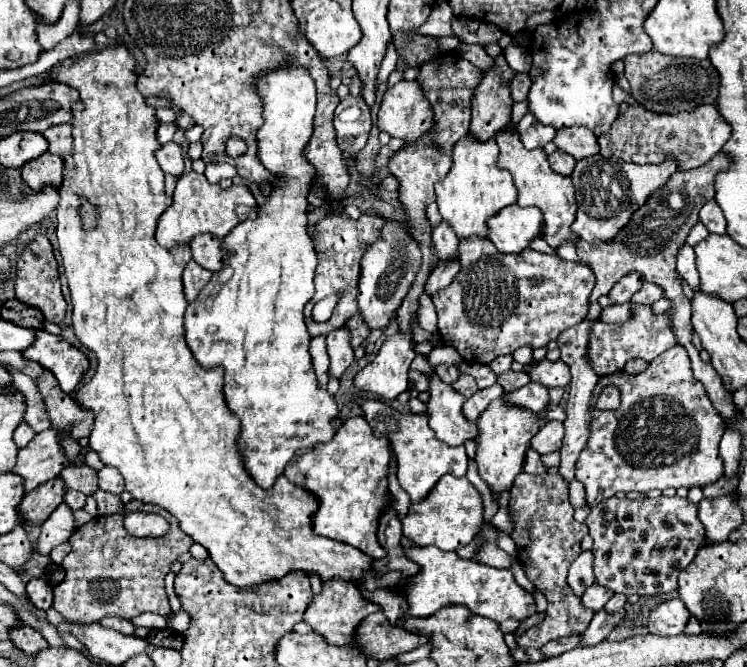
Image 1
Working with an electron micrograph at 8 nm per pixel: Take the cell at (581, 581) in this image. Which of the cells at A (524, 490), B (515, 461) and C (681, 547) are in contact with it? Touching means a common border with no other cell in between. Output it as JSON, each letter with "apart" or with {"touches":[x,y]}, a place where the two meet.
{"A":{"touches":[566,578]},"B":"apart","C":{"touches":[593,565]}}

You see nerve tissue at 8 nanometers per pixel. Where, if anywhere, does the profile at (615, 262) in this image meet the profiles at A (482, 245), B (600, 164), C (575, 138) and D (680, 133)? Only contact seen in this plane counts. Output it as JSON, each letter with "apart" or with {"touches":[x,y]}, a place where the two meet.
{"A":{"touches":[593,284]},"B":{"touches":[639,207]},"C":"apart","D":{"touches":[702,163]}}

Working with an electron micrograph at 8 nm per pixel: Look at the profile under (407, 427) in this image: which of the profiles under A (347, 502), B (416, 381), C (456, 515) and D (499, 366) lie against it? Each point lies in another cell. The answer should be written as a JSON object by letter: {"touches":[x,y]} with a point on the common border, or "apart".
{"A":{"touches":[374,430]},"B":"apart","C":{"touches":[436,483]},"D":"apart"}

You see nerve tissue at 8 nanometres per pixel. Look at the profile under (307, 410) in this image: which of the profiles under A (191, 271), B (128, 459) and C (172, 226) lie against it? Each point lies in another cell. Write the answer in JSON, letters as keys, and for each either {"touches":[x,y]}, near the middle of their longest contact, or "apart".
{"A":{"touches":[202,289]},"B":{"touches":[225,403]},"C":{"touches":[244,219]}}

